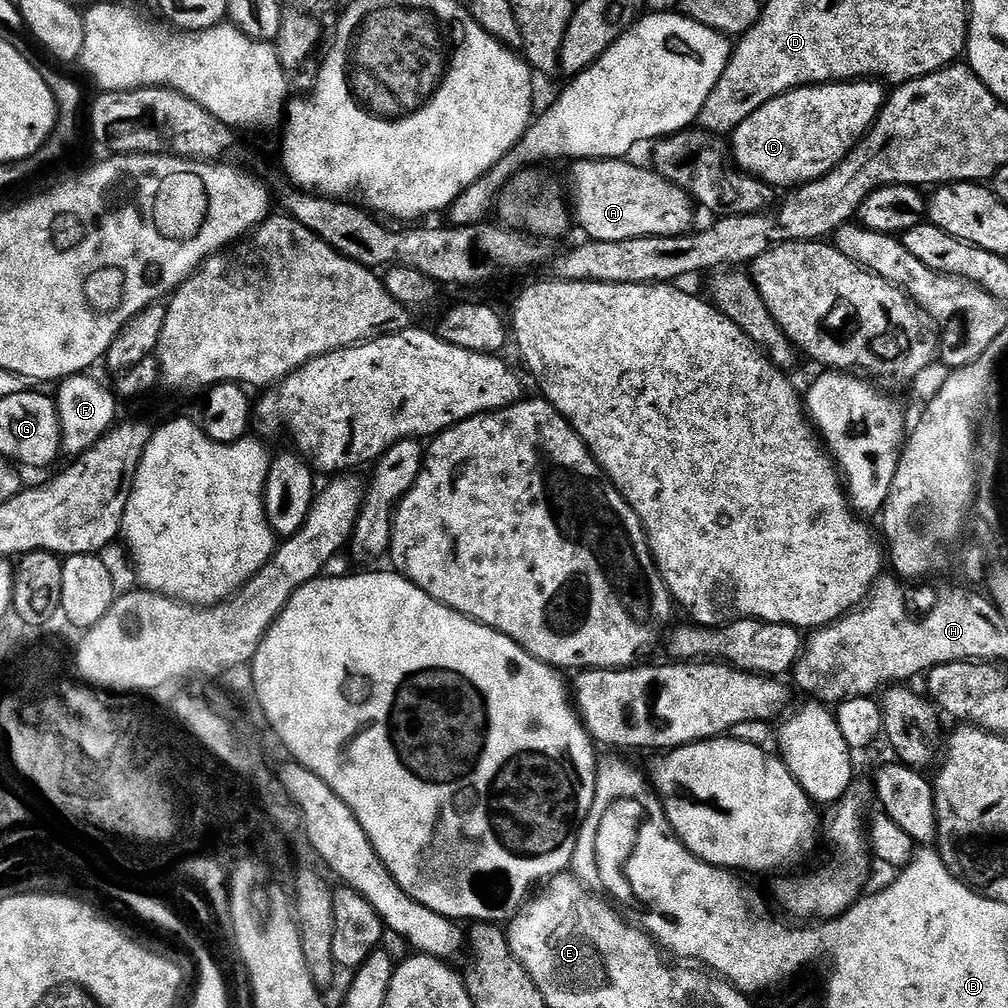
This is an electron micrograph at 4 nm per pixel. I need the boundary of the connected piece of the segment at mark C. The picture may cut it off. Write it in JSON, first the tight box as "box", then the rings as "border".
{"box":[731,80,886,188],"border":[[[867,80],[808,85],[784,92],[756,110],[731,133],[733,163],[776,188],[792,188],[817,180],[850,150],[850,138],[844,134],[836,136],[838,132],[846,132],[844,128],[868,131],[875,124],[886,99],[883,88],[879,81]]]}

